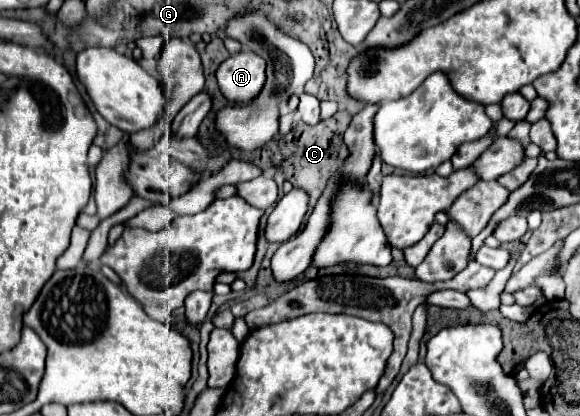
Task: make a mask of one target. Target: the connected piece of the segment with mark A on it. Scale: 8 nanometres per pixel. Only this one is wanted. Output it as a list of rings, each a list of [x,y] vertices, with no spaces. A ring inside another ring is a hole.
[[[252,51],[228,57],[216,71],[222,95],[230,103],[248,103],[264,87],[266,61]]]

